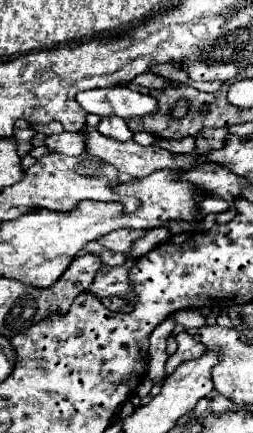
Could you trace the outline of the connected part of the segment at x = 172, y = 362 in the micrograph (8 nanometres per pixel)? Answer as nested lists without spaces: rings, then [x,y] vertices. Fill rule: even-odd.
[[[179,332],[177,334],[177,342],[179,342],[177,352],[173,356],[169,356],[169,360],[167,360],[167,374],[171,374],[181,362],[197,358],[197,356],[201,356],[205,352],[203,344],[193,340],[193,336],[189,332]]]

